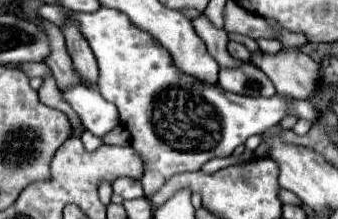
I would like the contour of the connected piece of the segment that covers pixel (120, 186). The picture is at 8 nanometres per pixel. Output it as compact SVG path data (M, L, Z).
M118 178L118 180L114 180L112 190L114 190L114 194L120 194L124 200L144 196L140 180L134 180L134 178Z

